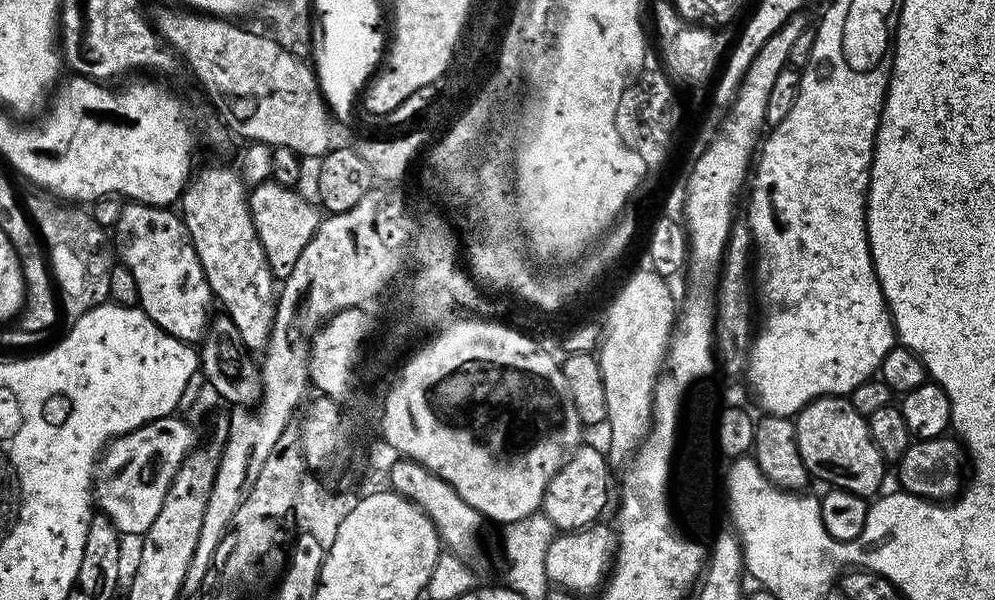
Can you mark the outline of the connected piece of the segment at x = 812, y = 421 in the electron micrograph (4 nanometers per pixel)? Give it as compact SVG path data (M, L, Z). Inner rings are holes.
M819 396L796 413L794 423L794 447L800 453L805 469L820 480L829 480L829 485L868 498L868 439L872 435L865 415L852 405L851 399Z

